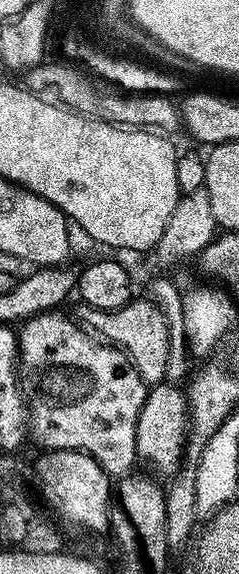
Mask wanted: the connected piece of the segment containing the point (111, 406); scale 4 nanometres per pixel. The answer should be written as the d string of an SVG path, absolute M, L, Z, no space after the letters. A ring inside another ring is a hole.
M62 310L31 316L17 329L16 335L18 363L28 393L29 435L38 439L42 450L59 452L65 448L77 448L80 452L90 453L111 478L131 475L136 468L134 460L138 451L136 428L148 386L130 363L129 356L121 348L107 346L101 339L95 338L77 319L69 320Z

